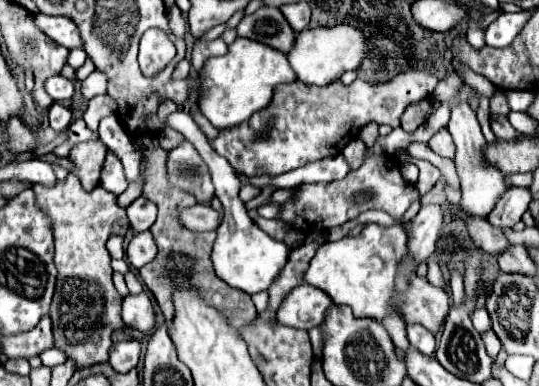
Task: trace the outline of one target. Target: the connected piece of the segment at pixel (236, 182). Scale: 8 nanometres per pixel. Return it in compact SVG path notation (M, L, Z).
M176 111L168 117L168 125L172 129L176 129L178 133L182 133L200 153L200 157L204 159L204 163L210 169L210 177L216 189L216 197L220 199L220 203L224 205L224 221L218 227L218 237L214 243L214 251L212 251L212 263L216 269L216 275L226 281L230 287L242 289L248 295L254 295L258 291L266 291L272 281L278 279L280 271L284 269L290 249L286 243L270 237L268 233L264 233L262 229L258 229L250 217L248 211L244 207L244 203L238 197L240 191L240 179L236 175L236 171L232 169L232 165L228 165L228 161L224 157L220 157L212 145L208 143L206 135L202 133L202 129L198 127L198 123L184 111Z

